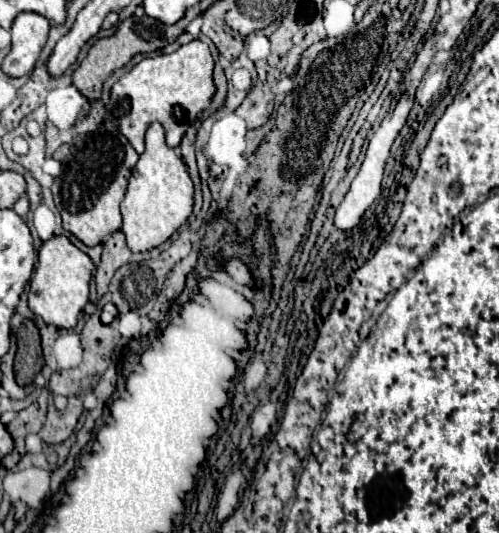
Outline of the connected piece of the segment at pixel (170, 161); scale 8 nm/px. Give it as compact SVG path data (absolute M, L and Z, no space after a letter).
M152 123L146 129L146 149L140 155L136 167L132 169L126 195L120 203L122 211L122 233L126 235L126 243L134 253L154 249L168 241L172 233L188 219L194 205L194 185L188 175L186 165L176 155L172 147L164 141L164 127L160 123Z

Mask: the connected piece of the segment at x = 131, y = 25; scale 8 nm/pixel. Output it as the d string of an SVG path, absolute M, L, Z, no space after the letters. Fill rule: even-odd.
M188 13L184 19L180 19L176 25L162 25L162 23L156 23L156 19L150 19L146 15L142 17L128 17L124 19L120 25L118 25L118 31L110 37L102 37L102 39L96 39L94 45L88 49L86 57L80 61L80 65L74 69L72 73L72 83L74 87L90 101L98 99L100 93L102 93L102 81L116 69L124 67L136 53L152 53L152 51L158 51L162 49L164 45L172 43L182 31L184 27L188 25L188 21L192 17L196 17L198 13Z

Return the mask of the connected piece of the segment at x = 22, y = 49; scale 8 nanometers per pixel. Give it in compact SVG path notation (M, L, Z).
M20 13L12 23L12 49L6 55L2 69L10 77L30 73L46 43L50 21L38 13Z

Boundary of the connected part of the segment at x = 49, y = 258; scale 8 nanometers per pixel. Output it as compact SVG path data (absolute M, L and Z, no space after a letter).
M56 235L38 251L38 267L30 279L28 289L28 307L36 317L42 317L44 323L56 325L56 327L76 327L78 317L88 301L88 287L92 279L94 263L88 255L84 255L80 249L76 249L68 237Z

